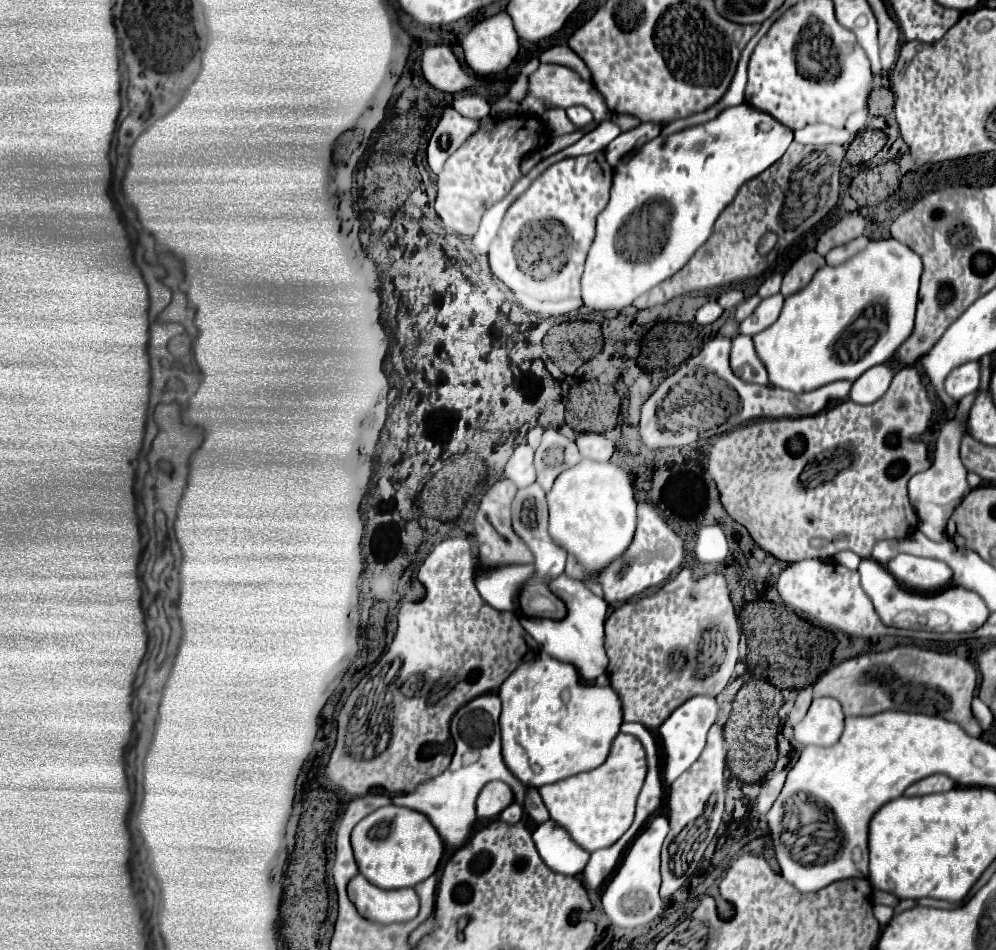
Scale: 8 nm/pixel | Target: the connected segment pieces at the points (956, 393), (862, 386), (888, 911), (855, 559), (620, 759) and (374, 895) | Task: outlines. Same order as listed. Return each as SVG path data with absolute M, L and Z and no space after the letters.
M968 362L960 368L954 368L954 372L948 376L944 384L948 396L960 400L966 394L972 394L980 388L980 362Z
M886 364L870 368L858 380L854 380L852 390L848 392L848 400L856 402L856 404L872 404L872 402L876 402L888 390L888 386L892 382L892 376L894 374Z
M874 904L873 914L881 925L886 925L894 915L894 910L890 906Z
M838 552L838 554L834 556L834 560L836 560L838 564L842 564L842 566L850 568L850 570L856 570L858 564L860 564L860 556L856 556L854 552Z
M618 734L608 760L596 770L570 776L566 780L542 786L542 800L570 838L586 852L612 846L632 824L634 806L648 772L646 752L642 742L630 734Z
M358 874L348 884L348 896L358 908L358 912L378 924L406 922L416 918L420 902L412 888L400 890L380 890L370 884L362 874Z

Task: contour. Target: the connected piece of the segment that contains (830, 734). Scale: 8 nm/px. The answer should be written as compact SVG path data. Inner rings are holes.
M816 698L806 718L794 728L794 736L804 746L832 746L840 740L842 730L844 714L840 702L834 698Z

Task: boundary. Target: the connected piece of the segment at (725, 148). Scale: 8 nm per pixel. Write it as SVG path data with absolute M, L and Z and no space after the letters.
M750 104L726 108L716 120L676 132L676 136L658 136L644 144L638 152L626 156L614 168L614 180L608 206L598 214L596 238L586 258L582 274L582 298L584 304L596 312L622 310L630 306L638 296L658 286L660 282L682 270L694 252L708 240L716 222L716 212L722 212L740 186L750 178L770 168L792 142L792 130L756 110Z

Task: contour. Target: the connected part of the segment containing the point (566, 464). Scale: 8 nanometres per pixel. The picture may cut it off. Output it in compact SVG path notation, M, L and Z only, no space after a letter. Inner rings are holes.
M548 428L544 432L542 444L536 450L536 472L538 484L548 492L554 480L574 464L582 460L576 442L562 436L556 428Z

